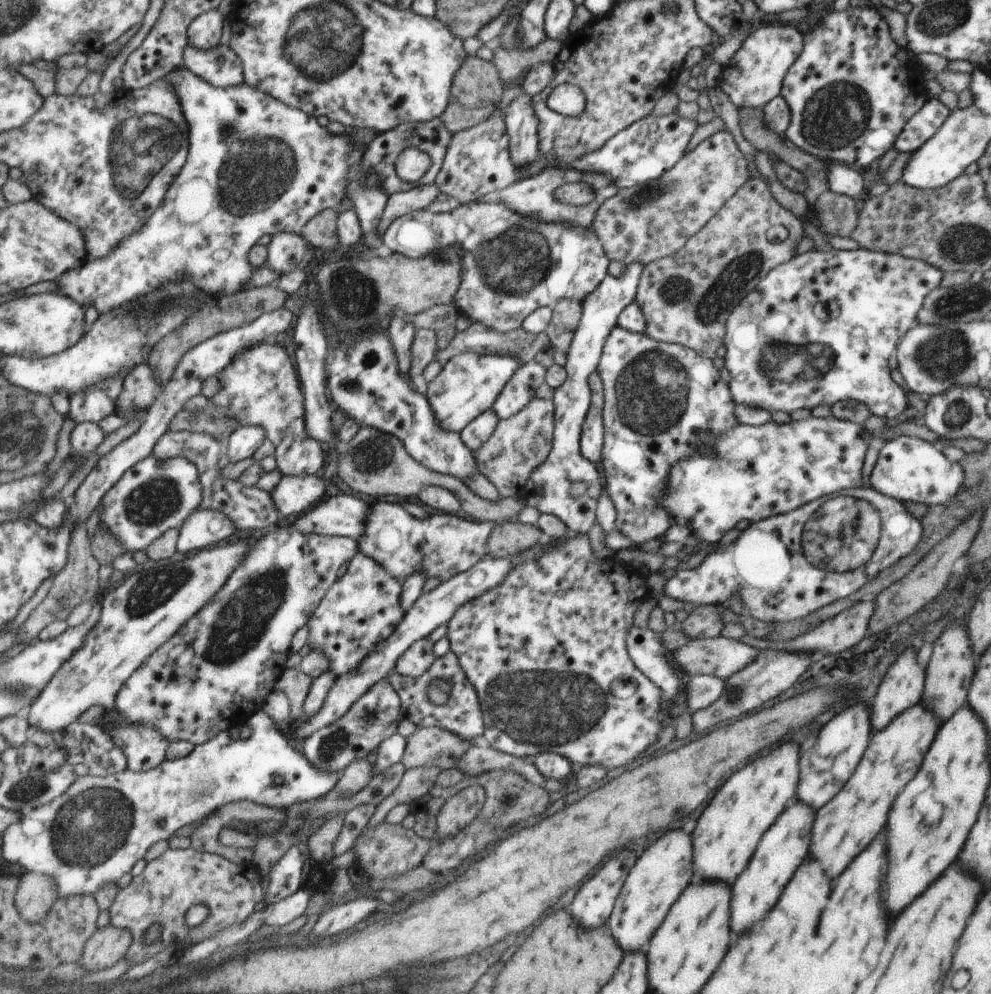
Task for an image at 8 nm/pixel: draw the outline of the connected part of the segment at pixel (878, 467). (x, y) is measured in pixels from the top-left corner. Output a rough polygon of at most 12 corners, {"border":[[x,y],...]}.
{"border":[[909,435],[878,445],[869,486],[901,502],[944,506],[964,472]]}

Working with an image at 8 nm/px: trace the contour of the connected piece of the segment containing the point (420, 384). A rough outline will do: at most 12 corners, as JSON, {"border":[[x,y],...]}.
{"border":[[416,329],[408,380],[428,393],[425,368],[435,360],[438,333]]}

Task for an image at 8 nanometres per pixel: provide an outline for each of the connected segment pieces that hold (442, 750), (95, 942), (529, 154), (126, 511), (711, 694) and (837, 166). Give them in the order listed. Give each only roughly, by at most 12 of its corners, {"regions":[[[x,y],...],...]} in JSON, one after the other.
{"regions":[[[441,727],[408,738],[402,763],[457,768],[475,744]],[[98,927],[84,946],[81,972],[96,972],[127,956],[129,929]],[[530,96],[504,108],[512,163],[525,167],[538,156],[539,121]],[[153,454],[110,488],[103,524],[129,552],[204,502],[198,466]],[[689,677],[685,698],[691,711],[707,708],[721,694],[722,680]],[[837,161],[826,163],[830,191],[856,197],[866,192],[853,168]]]}

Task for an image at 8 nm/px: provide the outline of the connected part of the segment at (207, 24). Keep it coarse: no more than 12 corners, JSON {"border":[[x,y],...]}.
{"border":[[217,10],[198,16],[189,44],[207,51],[219,47],[225,30]]}

